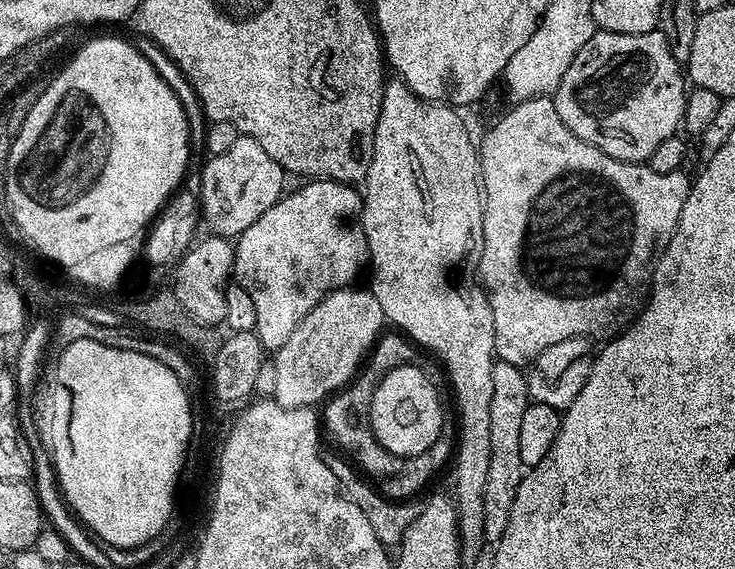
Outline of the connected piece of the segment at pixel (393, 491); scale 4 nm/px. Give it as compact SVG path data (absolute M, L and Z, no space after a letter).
M381 335L376 340L359 375L348 381L335 394L327 397L326 403L323 405L325 408L324 416L322 412L322 428L327 435L328 432L332 435L333 442L341 448L337 449L365 477L371 478L373 481L380 480L380 484L378 483L379 491L383 492L389 500L408 502L416 498L412 496L418 495L431 482L432 475L444 463L446 463L445 465L449 463L454 452L454 436L453 433L451 436L451 431L448 430L441 432L440 437L434 442L434 446L430 446L425 452L417 456L399 456L390 450L386 450L378 442L378 438L372 433L372 417L370 415L372 411L372 395L376 385L384 377L386 365L389 362L408 362L413 359L413 345L403 335L386 335Z

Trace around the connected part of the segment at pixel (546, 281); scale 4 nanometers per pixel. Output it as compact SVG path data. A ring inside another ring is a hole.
M535 96L513 103L511 107L512 109L485 134L484 141L481 139L478 144L484 197L484 249L480 255L478 279L488 296L494 318L494 346L497 357L517 366L528 366L538 359L542 350L550 350L550 346L566 342L566 338L587 336L593 341L604 342L623 332L639 316L652 287L656 262L666 250L672 235L676 233L682 206L686 206L690 180L689 177L684 177L683 171L658 174L658 170L651 168L647 162L631 164L619 160L598 150L598 146L578 138L578 134L574 134L574 130L570 130L570 126L566 126L566 122L558 118L556 102L552 96Z

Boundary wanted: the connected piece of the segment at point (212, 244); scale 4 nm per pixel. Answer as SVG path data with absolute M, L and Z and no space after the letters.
M208 234L205 237L205 240L197 239L175 263L174 271L176 273L172 276L172 288L176 291L176 300L184 307L185 314L193 316L198 322L197 325L220 326L224 324L224 315L226 314L226 294L224 292L228 289L234 276L232 263L236 254L231 239L215 234Z

